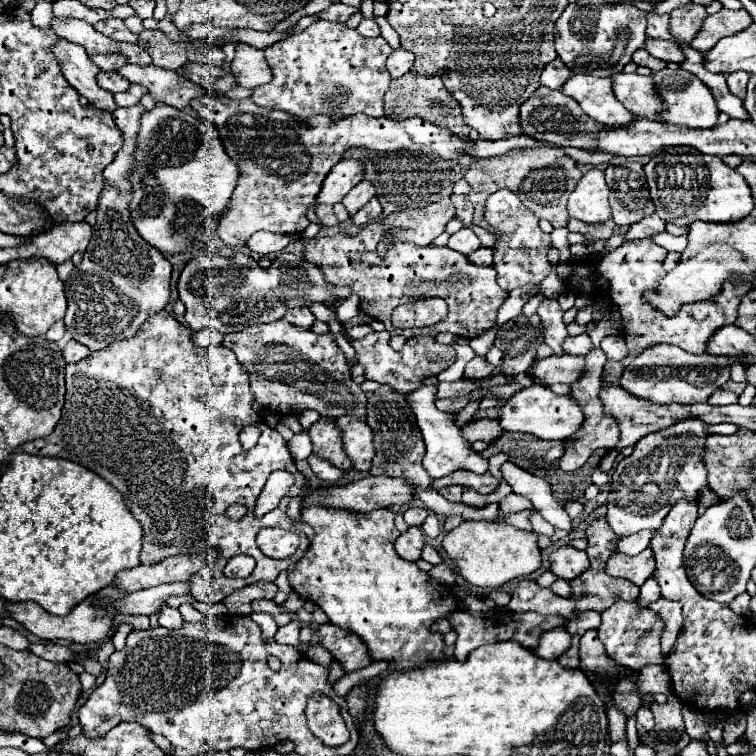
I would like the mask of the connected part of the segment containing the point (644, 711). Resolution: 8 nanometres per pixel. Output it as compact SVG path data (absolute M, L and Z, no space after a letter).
M642 705L636 713L638 717L638 723L636 723L636 729L638 729L638 735L644 737L648 735L652 729L654 729L654 715L650 713L650 705Z

